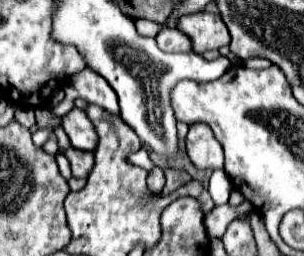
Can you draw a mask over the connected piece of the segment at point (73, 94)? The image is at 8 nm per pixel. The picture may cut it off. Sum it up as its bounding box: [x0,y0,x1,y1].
[61,68,119,116]

